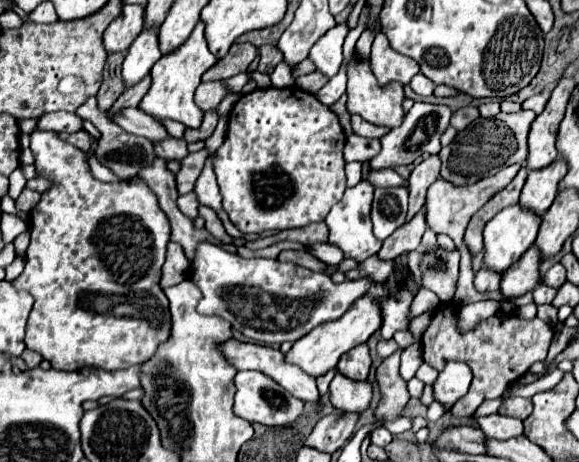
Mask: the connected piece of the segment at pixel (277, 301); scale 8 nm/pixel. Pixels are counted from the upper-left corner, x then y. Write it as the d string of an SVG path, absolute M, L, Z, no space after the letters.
M208 241L200 243L196 249L196 259L190 267L190 279L200 287L202 299L198 303L198 313L214 313L218 317L224 317L232 323L236 331L240 331L244 337L256 343L284 343L284 341L298 341L306 333L310 333L314 327L326 321L334 321L346 313L346 309L362 297L374 283L368 279L356 279L356 281L344 281L340 285L332 283L330 275L316 273L304 267L298 267L294 263L280 263L278 259L242 259L236 253L228 253Z

